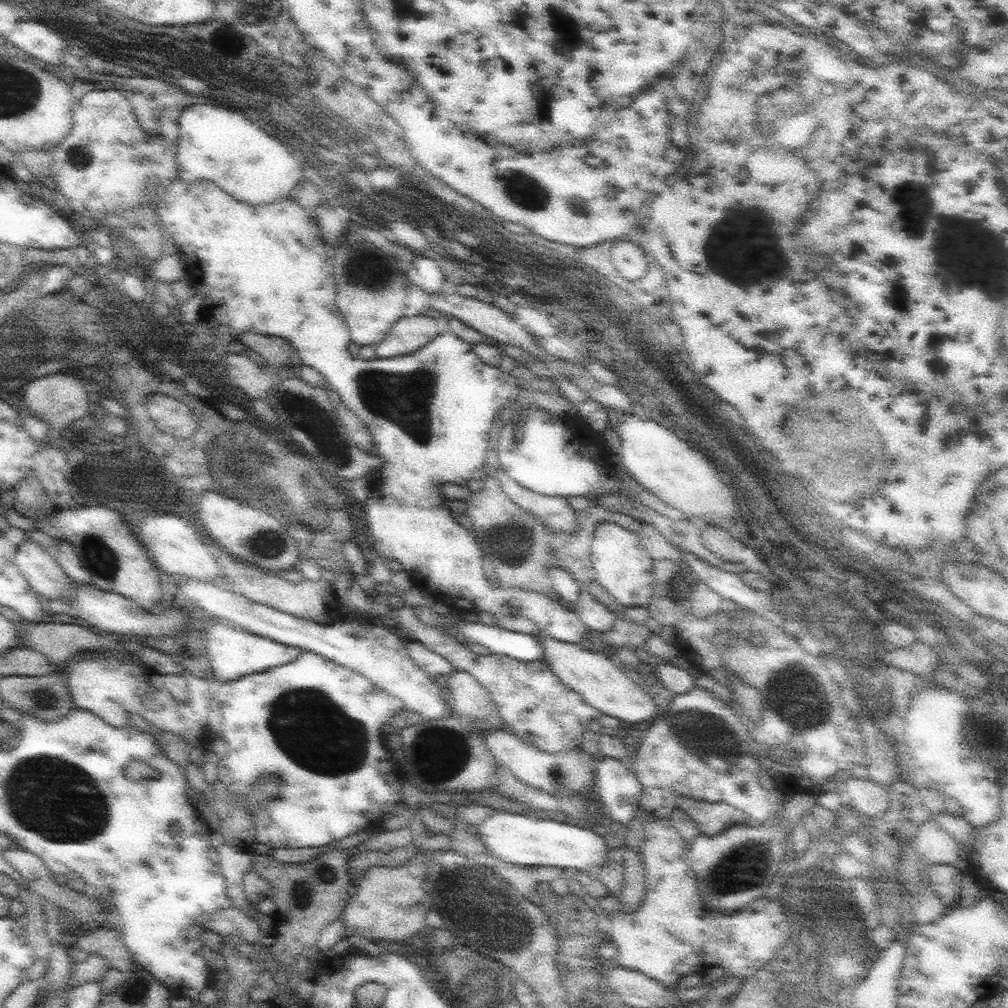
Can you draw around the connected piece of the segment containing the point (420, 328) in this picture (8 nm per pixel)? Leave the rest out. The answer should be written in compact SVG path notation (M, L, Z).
M435 314L399 318L399 322L395 322L387 332L385 340L375 344L375 354L383 360L413 354L439 336L441 328L443 326Z

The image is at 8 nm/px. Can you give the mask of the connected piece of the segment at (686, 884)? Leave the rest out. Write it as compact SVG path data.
M669 818L643 822L643 830L645 844L641 852L647 878L643 904L635 914L611 912L603 916L603 912L599 912L607 930L607 940L617 944L615 960L619 966L659 980L667 988L673 988L685 976L707 974L713 966L721 968L723 976L743 982L755 972L761 972L787 944L789 926L779 900L759 898L731 916L705 910L689 862L691 844L673 828Z

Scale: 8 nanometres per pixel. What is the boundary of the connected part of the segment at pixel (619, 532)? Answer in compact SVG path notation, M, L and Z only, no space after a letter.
M603 522L597 526L593 542L591 542L591 562L593 562L593 574L595 582L613 596L619 604L625 608L633 606L649 606L651 596L653 596L653 558L647 554L645 546L641 544L639 536L625 526Z

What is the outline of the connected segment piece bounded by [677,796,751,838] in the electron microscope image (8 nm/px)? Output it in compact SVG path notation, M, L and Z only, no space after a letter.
M679 796L677 808L697 822L701 834L711 836L711 838L721 834L725 828L731 828L733 824L751 824L751 820L747 820L743 810L735 810L723 802L709 804L705 800L693 800L687 796Z

